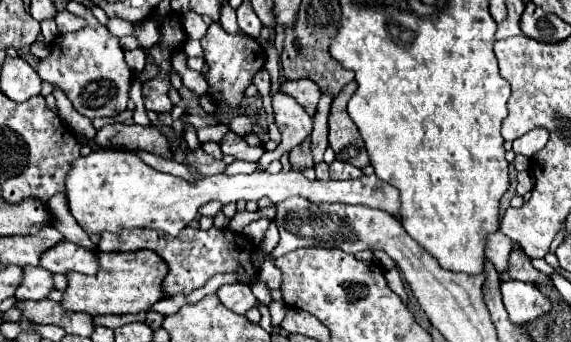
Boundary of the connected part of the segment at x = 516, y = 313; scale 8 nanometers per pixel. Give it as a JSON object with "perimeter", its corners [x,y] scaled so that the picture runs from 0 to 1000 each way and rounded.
{"perimeter":[[[881,819],[877,860],[884,906],[898,947],[919,947],[965,906],[965,877],[930,825]]]}

